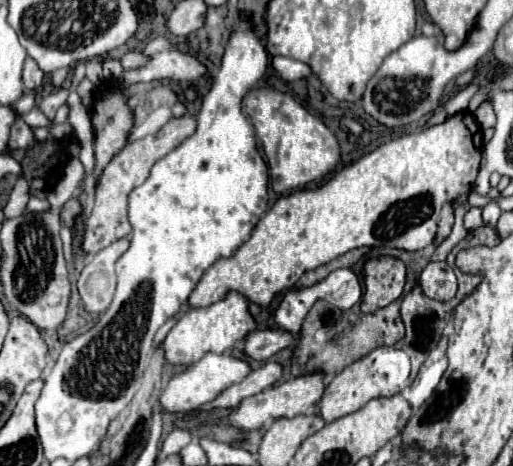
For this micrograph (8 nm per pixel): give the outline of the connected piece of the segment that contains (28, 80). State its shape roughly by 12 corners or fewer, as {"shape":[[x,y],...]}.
{"shape":[[26,58],[22,82],[26,90],[42,84],[42,70],[32,58]]}

